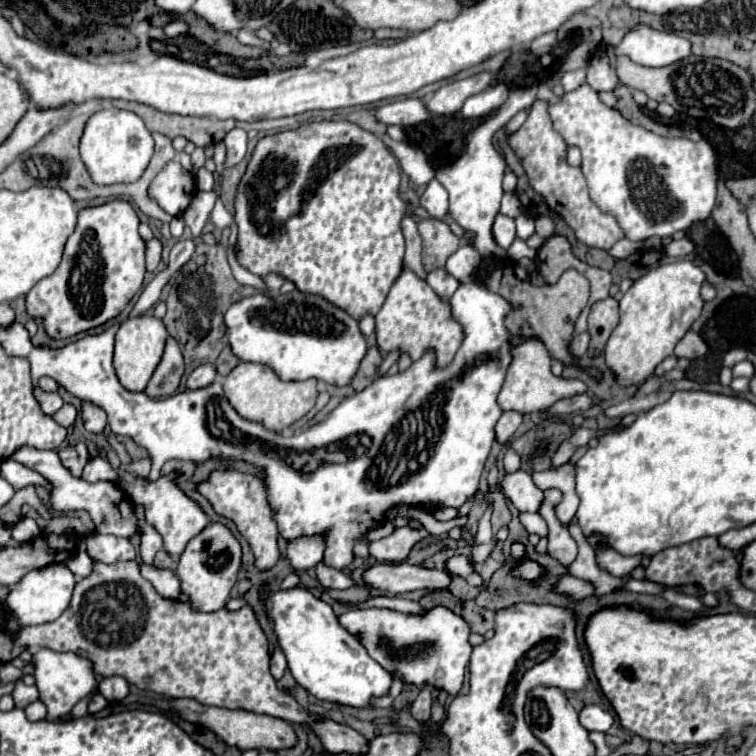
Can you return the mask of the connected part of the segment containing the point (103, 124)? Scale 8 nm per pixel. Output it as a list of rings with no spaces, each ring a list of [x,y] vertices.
[[[116,107],[102,109],[94,113],[84,129],[80,141],[80,155],[82,161],[98,185],[114,185],[114,183],[132,183],[138,181],[148,167],[148,161],[154,153],[154,139],[152,133],[146,129],[144,121],[132,113],[122,111]]]

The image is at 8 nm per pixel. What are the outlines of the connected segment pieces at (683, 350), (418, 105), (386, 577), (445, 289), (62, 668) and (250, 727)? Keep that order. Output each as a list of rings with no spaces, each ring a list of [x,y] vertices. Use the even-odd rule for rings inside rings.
[[[688,331],[674,349],[676,357],[686,357],[686,359],[698,359],[698,357],[704,357],[706,353],[708,353],[708,345],[694,331]]]
[[[398,99],[392,103],[386,103],[374,111],[374,117],[384,125],[416,125],[430,117],[428,109],[424,107],[422,99]]]
[[[378,563],[366,569],[364,579],[368,585],[390,595],[418,589],[446,589],[450,583],[450,575],[442,571],[408,563]]]
[[[444,268],[435,269],[432,273],[428,273],[426,281],[442,301],[448,301],[452,297],[452,293],[460,287],[460,281],[447,273]]]
[[[38,649],[34,653],[34,677],[36,677],[36,687],[40,691],[40,701],[48,707],[48,721],[56,721],[58,717],[66,715],[72,711],[72,707],[84,699],[86,695],[90,695],[98,681],[96,681],[96,673],[92,669],[92,661],[88,661],[86,657],[80,657],[76,653],[58,653],[52,649]]]
[[[176,699],[176,701],[172,701],[172,709],[180,711],[180,715],[186,721],[200,723],[200,725],[212,729],[220,739],[224,739],[232,747],[238,747],[240,751],[248,751],[248,749],[278,751],[278,749],[296,747],[296,743],[298,743],[298,737],[296,737],[292,725],[284,719],[276,719],[270,715],[256,715],[256,713],[250,713],[244,709],[230,711],[230,709],[220,709],[220,707],[208,707],[208,705],[194,701],[194,699]]]

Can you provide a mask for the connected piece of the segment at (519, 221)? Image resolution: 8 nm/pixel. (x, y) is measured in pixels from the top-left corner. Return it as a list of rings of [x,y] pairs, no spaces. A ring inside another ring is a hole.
[[[520,215],[516,217],[516,236],[519,239],[526,241],[528,238],[520,238],[520,235],[530,235],[534,234],[534,217],[528,217],[528,215]]]

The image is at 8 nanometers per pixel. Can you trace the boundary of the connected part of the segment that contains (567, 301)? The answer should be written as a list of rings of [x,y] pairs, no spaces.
[[[496,263],[494,275],[488,277],[488,287],[494,293],[508,299],[512,305],[520,307],[506,319],[506,327],[510,329],[510,333],[514,333],[516,337],[522,337],[522,339],[538,337],[546,345],[552,359],[558,359],[564,365],[574,365],[576,363],[576,357],[570,351],[574,321],[578,319],[580,311],[588,303],[588,295],[590,295],[588,279],[582,273],[578,273],[576,269],[568,269],[556,285],[542,285],[542,287],[536,289],[528,281],[528,275],[520,265],[516,265],[516,263],[510,263],[510,265]]]

